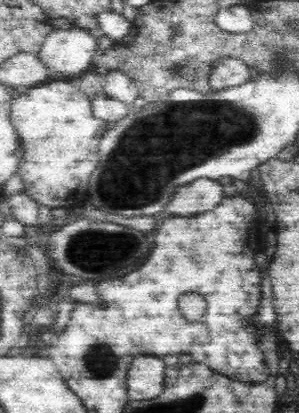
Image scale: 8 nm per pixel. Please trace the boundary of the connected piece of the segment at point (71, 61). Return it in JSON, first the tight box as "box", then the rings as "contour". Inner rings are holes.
{"box":[41,23,104,72],"contour":[[[72,23],[70,28],[56,28],[48,34],[41,48],[43,59],[59,72],[80,72],[95,64],[104,39]]]}

